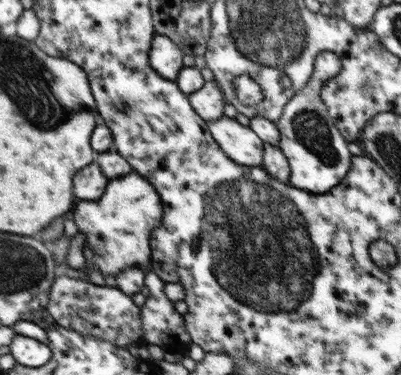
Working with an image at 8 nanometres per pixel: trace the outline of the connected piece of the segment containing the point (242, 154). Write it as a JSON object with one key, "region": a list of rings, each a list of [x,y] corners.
{"region":[[[226,115],[205,125],[230,160],[244,166],[262,166],[264,142],[250,127]]]}

